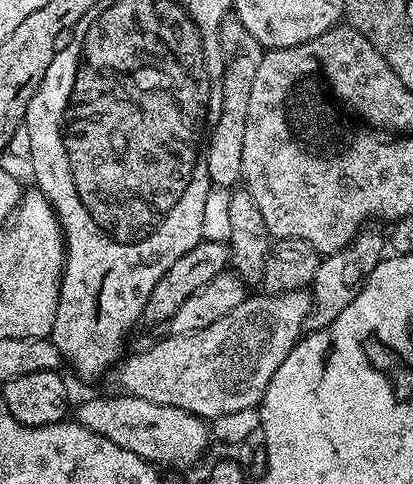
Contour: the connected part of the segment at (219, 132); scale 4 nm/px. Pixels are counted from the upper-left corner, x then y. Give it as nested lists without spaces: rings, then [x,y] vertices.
[[[227,18],[220,25],[219,45],[223,55],[221,118],[217,118],[217,122],[211,127],[205,166],[216,189],[231,190],[243,178],[241,157],[245,150],[245,118],[249,118],[249,93],[265,50],[259,45],[257,38],[253,38],[253,34],[249,34],[249,30],[245,30],[245,26],[241,26],[241,22],[234,18]]]

